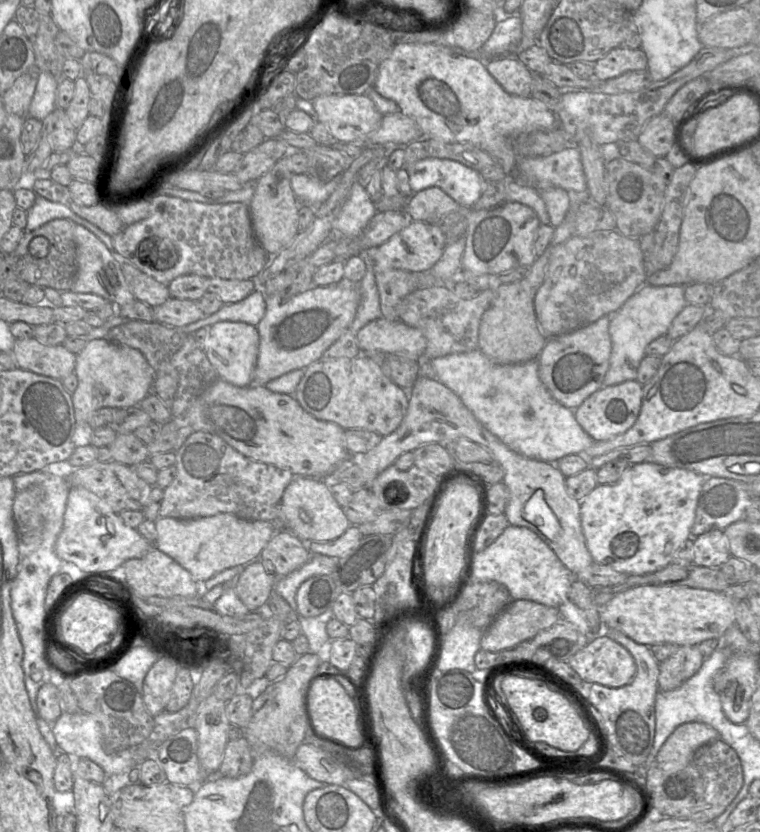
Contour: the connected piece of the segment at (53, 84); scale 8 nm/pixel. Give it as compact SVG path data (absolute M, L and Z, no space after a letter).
M38 71L37 85L30 103L28 116L43 121L55 108L58 82L46 71Z

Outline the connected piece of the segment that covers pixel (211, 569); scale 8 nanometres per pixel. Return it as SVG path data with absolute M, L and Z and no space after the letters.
M231 513L193 519L159 517L155 521L155 547L190 572L198 582L237 565L251 564L276 532L276 524L262 520L245 520Z

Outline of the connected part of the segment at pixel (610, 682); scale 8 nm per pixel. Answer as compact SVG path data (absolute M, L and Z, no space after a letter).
M603 632L589 639L567 663L584 682L609 688L631 683L637 672L632 654Z

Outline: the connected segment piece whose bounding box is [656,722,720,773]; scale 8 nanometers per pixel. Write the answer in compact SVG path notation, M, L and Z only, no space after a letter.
M687 722L681 724L663 744L656 756L656 761L659 763L659 767L666 773L677 773L689 764L694 753L701 746L711 743L719 738L720 735L718 731L708 724L701 722Z

